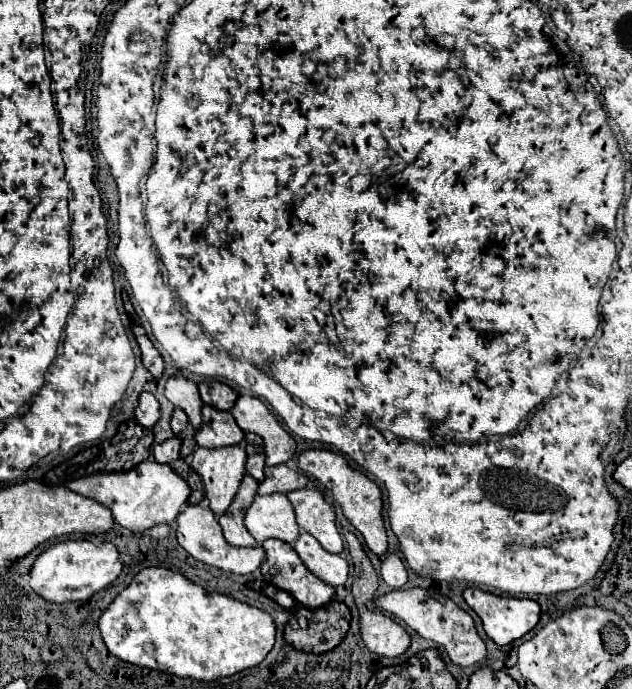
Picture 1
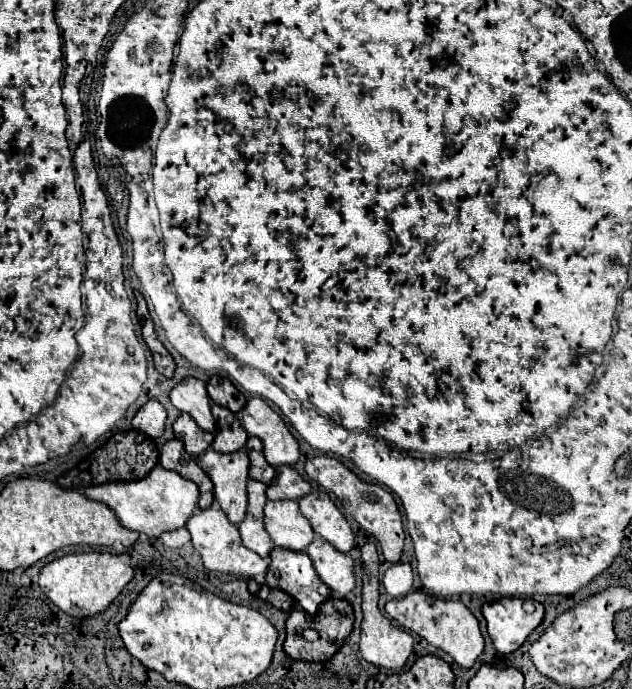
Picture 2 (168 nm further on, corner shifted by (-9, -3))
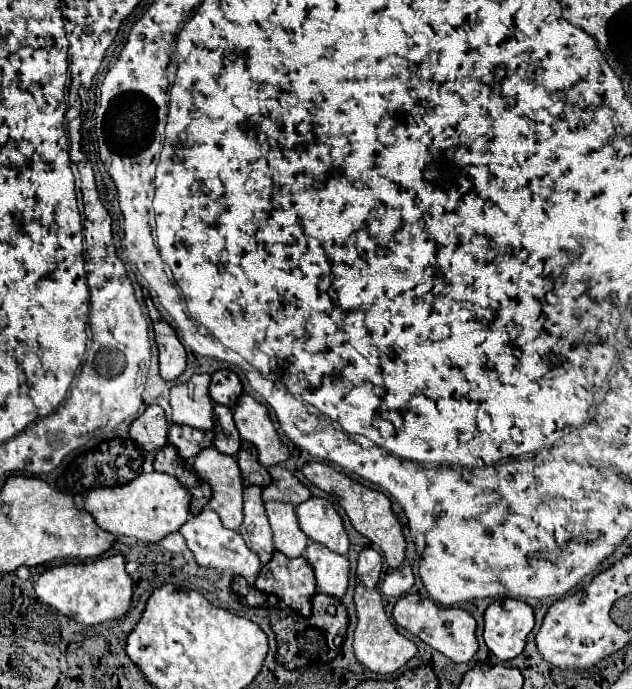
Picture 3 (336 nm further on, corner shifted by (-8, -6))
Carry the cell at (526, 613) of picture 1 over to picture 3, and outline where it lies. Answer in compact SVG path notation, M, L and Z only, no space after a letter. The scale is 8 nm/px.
M499 599L485 609L485 643L495 657L509 661L525 647L535 619L533 609L519 599Z

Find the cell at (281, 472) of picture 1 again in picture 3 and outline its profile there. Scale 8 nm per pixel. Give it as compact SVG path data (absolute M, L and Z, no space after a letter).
M273 465L267 469L271 473L271 485L263 489L263 501L285 501L299 505L311 497L309 489L285 467Z

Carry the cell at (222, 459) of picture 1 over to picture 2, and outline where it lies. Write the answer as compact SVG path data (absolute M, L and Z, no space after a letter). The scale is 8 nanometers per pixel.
M212 448L202 452L198 466L214 482L214 498L232 524L240 524L246 516L246 482L248 456L246 450L222 454Z

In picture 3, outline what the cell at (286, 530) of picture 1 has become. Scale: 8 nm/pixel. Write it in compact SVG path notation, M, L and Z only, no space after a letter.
M271 501L271 503L265 503L265 509L271 523L275 549L287 557L301 557L305 553L309 539L297 523L295 505Z

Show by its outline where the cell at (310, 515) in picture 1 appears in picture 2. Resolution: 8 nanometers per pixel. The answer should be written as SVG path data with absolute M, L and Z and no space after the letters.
M310 492L298 500L298 506L312 524L312 530L328 540L336 550L348 552L354 546L354 534L348 520L326 492Z

